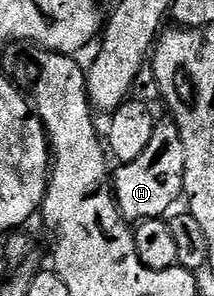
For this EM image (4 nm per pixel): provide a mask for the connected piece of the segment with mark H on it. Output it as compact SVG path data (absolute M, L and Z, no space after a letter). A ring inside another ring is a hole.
M172 118L154 122L151 142L147 149L135 157L135 161L120 164L112 172L113 195L117 198L117 208L121 216L136 225L147 219L160 219L174 210L177 202L182 202L185 193L185 166L187 153L183 153L183 137Z

